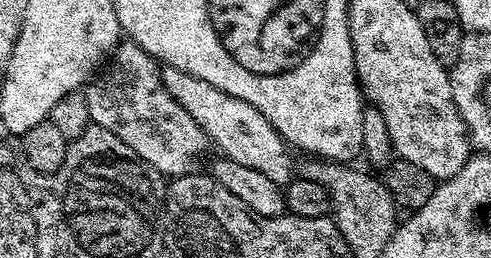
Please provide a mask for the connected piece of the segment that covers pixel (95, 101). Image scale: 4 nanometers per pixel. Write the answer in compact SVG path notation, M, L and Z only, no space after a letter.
M119 42L104 70L85 88L84 94L91 124L111 131L127 152L139 155L164 177L189 175L197 168L194 166L208 146L207 135L169 93L159 64L138 43Z

